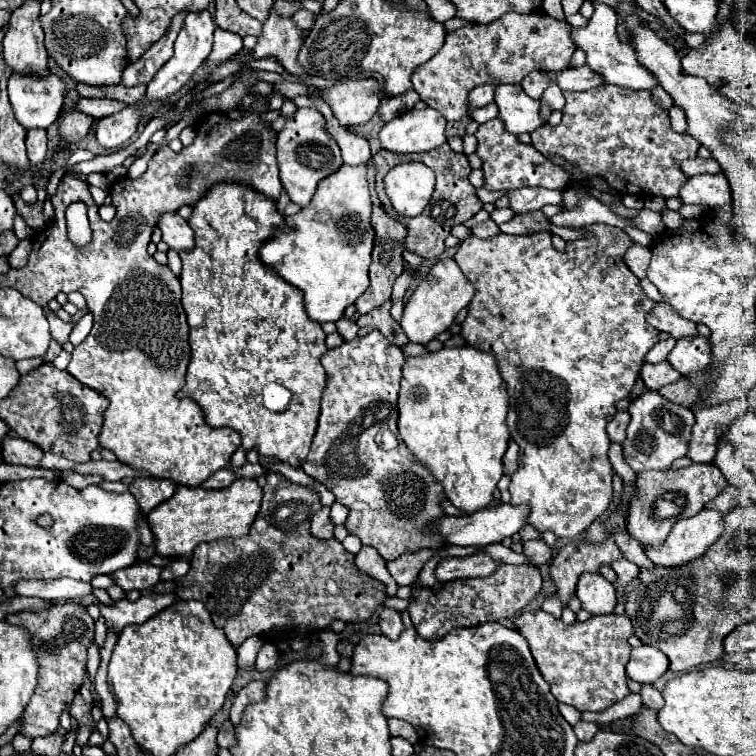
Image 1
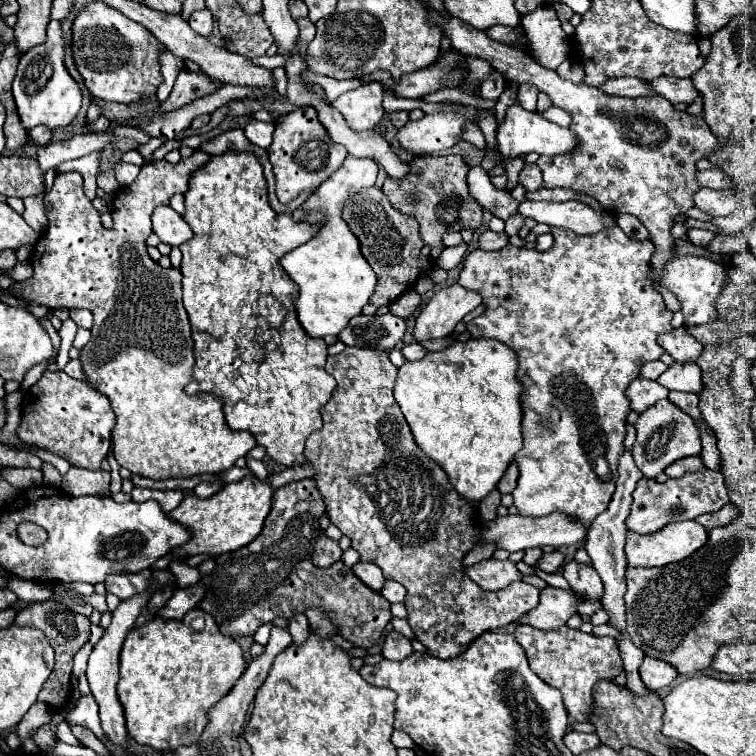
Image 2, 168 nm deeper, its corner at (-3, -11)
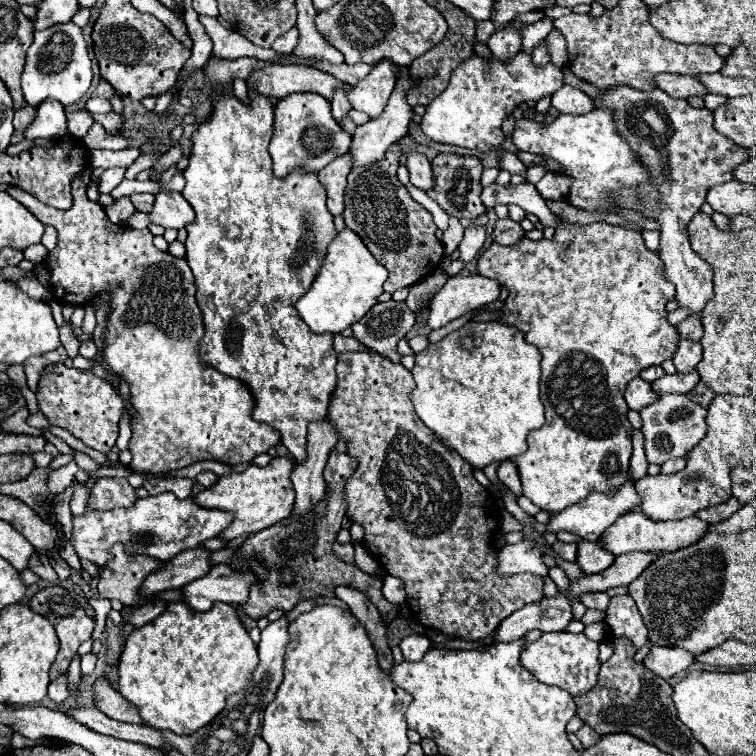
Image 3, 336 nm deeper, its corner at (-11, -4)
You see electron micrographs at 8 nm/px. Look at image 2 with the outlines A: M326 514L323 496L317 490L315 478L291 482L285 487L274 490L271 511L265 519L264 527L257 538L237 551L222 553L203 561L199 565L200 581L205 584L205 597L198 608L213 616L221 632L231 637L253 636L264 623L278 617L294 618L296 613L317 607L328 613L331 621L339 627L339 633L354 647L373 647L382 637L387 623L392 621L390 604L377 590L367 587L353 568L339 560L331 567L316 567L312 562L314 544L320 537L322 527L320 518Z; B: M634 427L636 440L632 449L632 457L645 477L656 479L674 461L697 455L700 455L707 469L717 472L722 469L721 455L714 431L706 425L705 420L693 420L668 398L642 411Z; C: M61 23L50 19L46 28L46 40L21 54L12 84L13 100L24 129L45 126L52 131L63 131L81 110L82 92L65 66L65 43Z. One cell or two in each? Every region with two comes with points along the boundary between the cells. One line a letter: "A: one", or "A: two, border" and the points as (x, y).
A: one
B: two, border (696, 420), (695, 425), (698, 428), (701, 441), (700, 454)
C: one

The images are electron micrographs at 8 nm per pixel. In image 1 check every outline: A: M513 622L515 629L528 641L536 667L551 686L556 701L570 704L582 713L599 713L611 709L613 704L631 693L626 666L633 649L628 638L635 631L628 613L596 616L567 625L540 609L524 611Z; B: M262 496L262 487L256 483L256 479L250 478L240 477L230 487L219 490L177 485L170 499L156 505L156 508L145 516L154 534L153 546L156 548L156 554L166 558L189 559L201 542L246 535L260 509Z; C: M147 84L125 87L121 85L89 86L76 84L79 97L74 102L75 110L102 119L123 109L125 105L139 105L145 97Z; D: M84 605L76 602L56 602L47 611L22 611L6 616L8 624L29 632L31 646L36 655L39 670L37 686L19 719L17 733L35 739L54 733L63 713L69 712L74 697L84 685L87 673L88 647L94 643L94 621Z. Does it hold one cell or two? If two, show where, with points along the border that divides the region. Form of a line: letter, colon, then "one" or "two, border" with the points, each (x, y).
A: one
B: one
C: two, border (79, 97), (108, 97), (118, 99), (124, 105)
D: one

